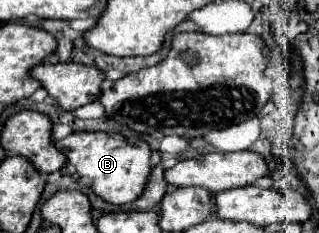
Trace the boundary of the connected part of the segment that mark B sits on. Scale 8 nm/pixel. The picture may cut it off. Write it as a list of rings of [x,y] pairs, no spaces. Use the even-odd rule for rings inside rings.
[[[72,133],[56,143],[58,149],[66,149],[68,163],[76,167],[76,173],[92,181],[92,191],[108,203],[132,203],[136,201],[152,173],[152,149],[144,139],[124,137],[120,133]]]

